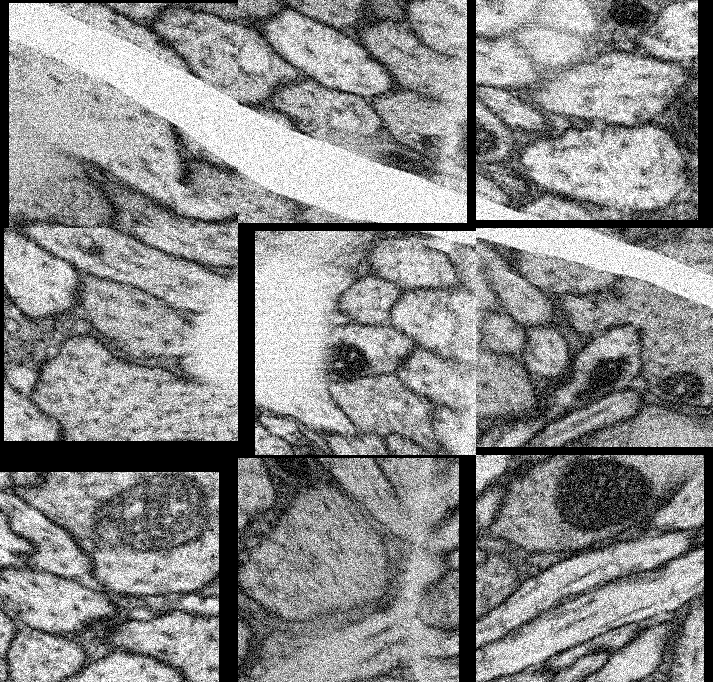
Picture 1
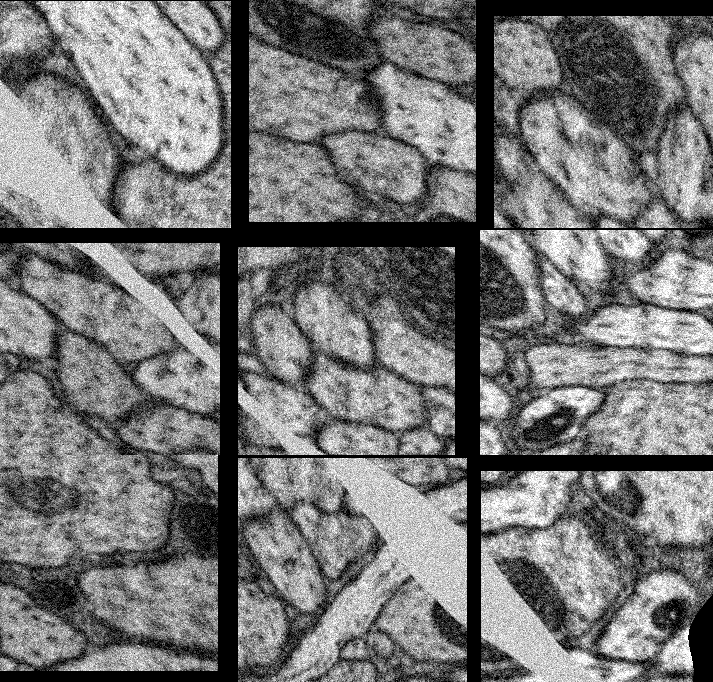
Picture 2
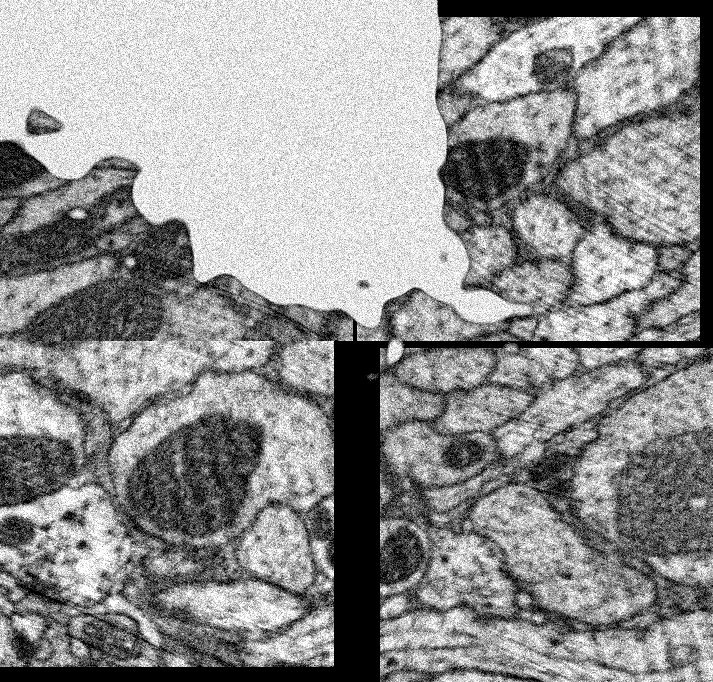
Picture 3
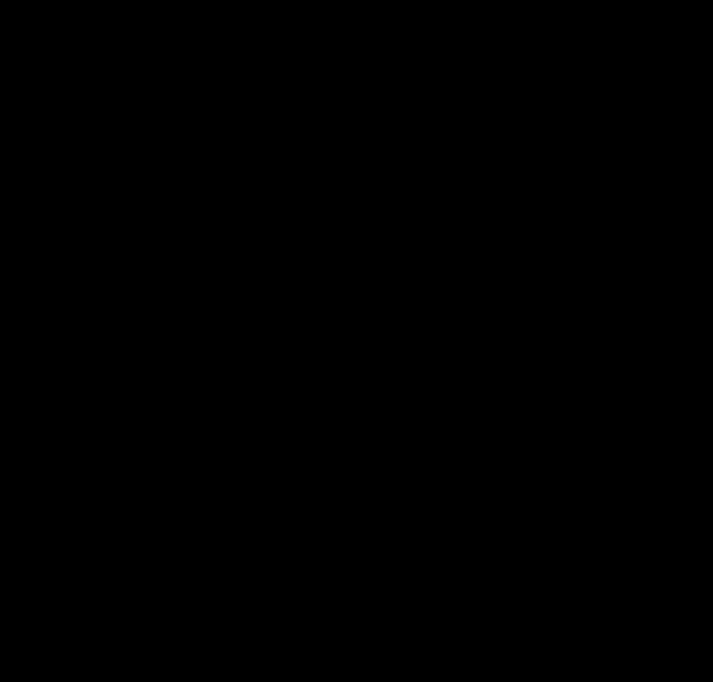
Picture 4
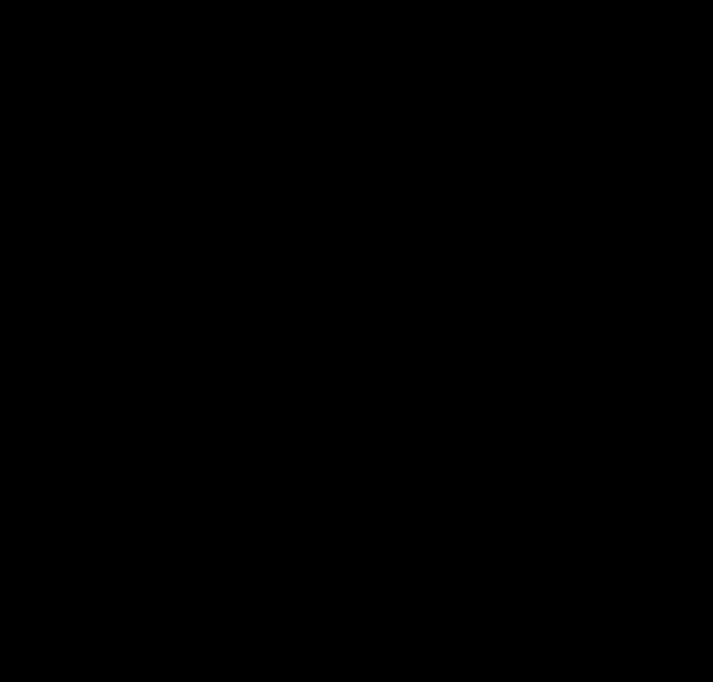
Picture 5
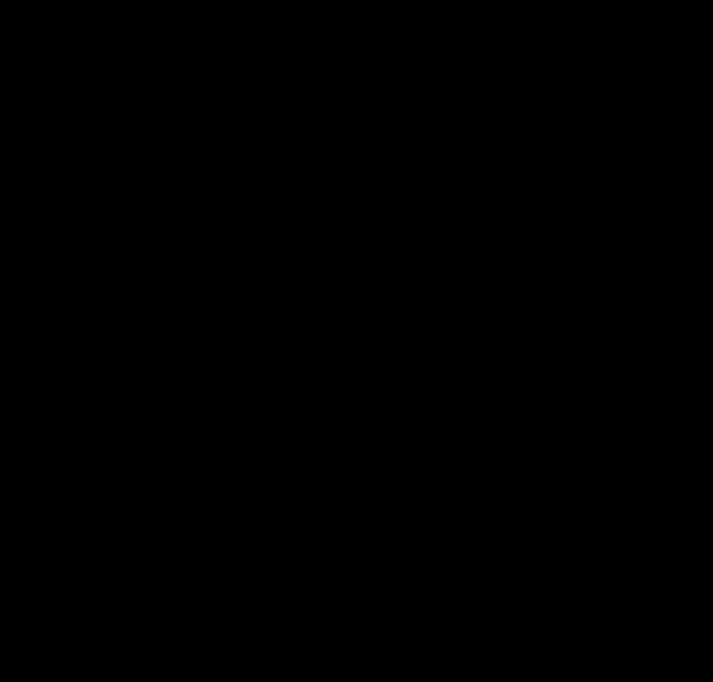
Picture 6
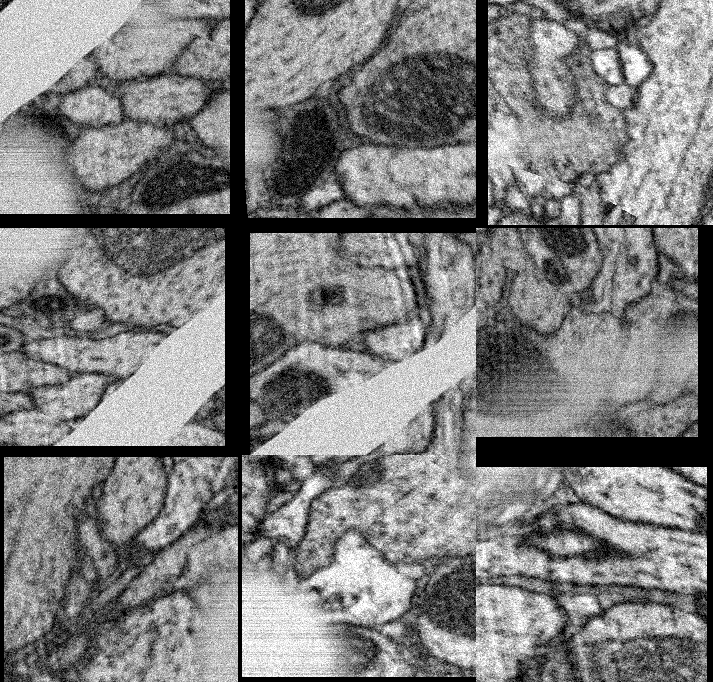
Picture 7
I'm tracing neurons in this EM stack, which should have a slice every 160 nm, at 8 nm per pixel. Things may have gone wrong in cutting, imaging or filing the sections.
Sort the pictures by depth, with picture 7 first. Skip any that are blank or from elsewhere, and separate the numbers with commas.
7, 3, 1, 2

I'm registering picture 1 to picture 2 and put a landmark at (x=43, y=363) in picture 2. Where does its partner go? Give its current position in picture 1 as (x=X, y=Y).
(x=113, y=331)

